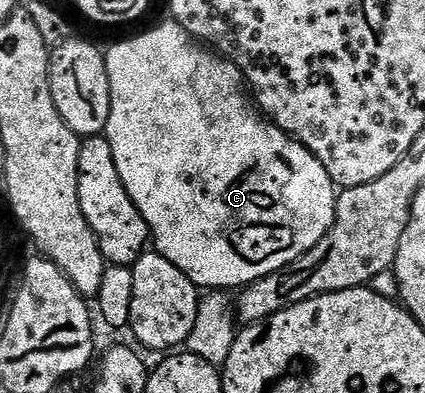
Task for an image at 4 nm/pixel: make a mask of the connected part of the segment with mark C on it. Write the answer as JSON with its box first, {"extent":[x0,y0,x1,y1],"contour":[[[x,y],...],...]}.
{"extent":[106,22,338,290],"contour":[[[175,22],[167,23],[160,24],[157,28],[134,37],[133,40],[124,40],[110,50],[107,49],[112,101],[106,135],[110,142],[110,150],[114,150],[114,166],[118,166],[118,178],[122,178],[126,194],[130,194],[134,206],[138,206],[142,218],[148,223],[150,240],[155,251],[174,262],[174,266],[178,266],[178,270],[182,270],[182,274],[186,274],[186,278],[190,278],[190,282],[195,284],[197,289],[240,290],[253,284],[255,280],[262,279],[263,276],[282,270],[290,262],[306,254],[306,250],[310,250],[328,233],[330,226],[336,221],[338,189],[332,183],[330,174],[326,174],[322,162],[318,162],[318,158],[314,158],[314,154],[308,148],[303,148],[279,126],[261,115],[253,97],[246,91],[246,81],[240,73],[239,66],[215,51],[201,46],[182,25]]]}

